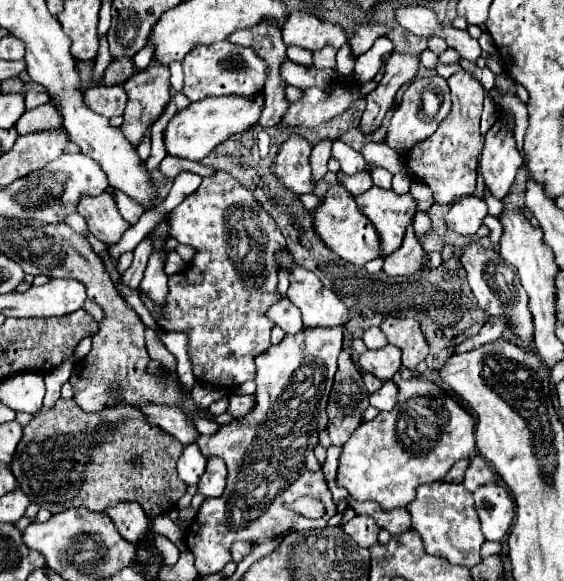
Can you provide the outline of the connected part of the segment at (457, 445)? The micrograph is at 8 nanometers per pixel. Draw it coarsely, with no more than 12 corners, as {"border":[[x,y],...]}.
{"border":[[429,379],[355,429],[337,485],[385,511],[475,451],[475,419]]}

